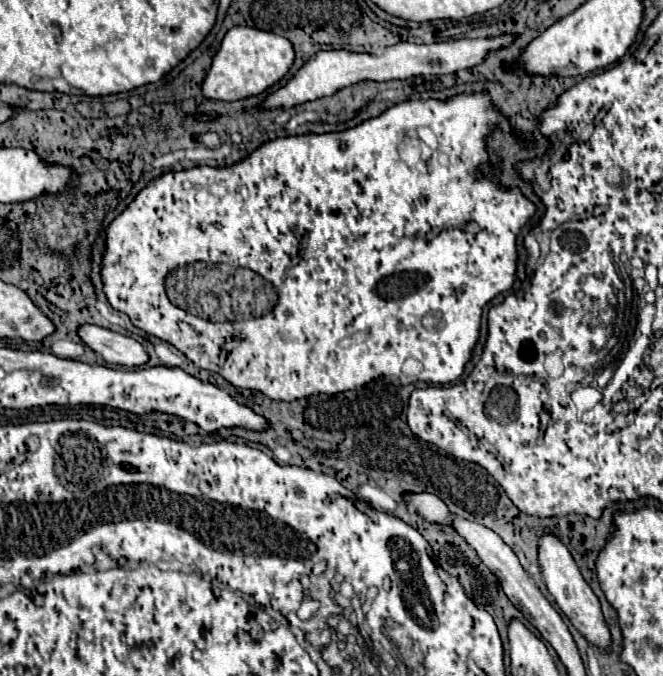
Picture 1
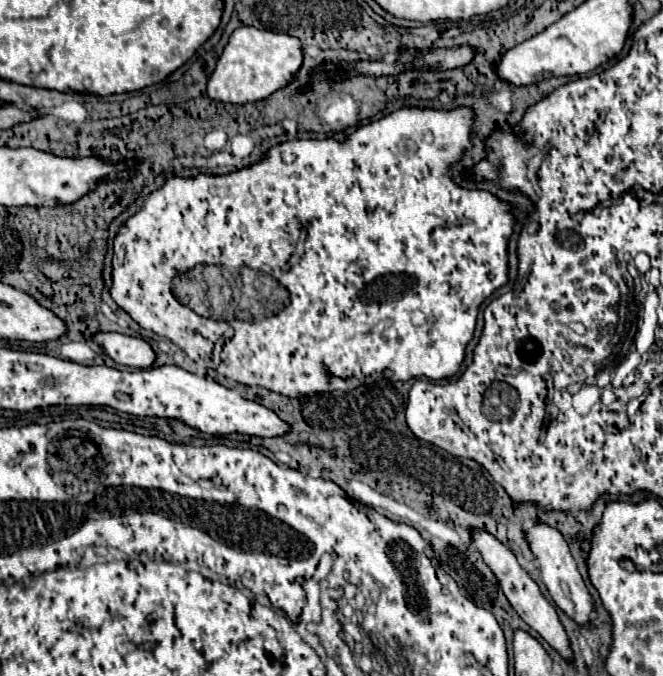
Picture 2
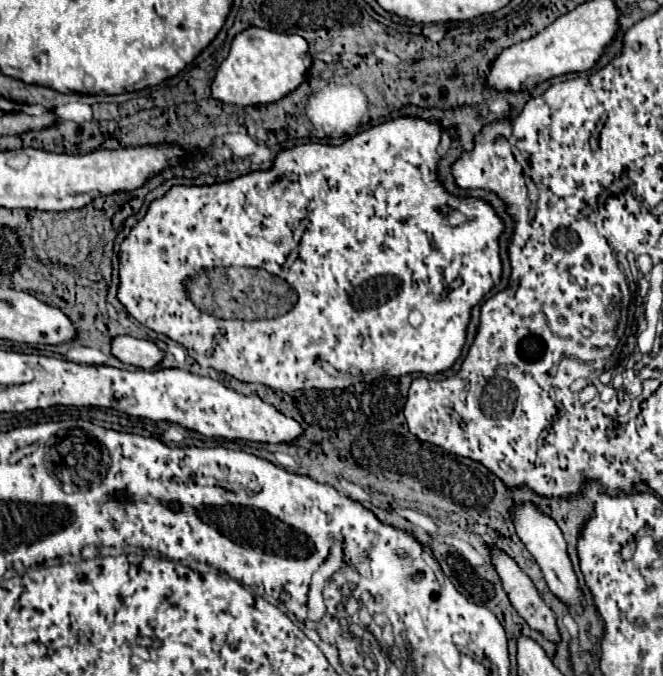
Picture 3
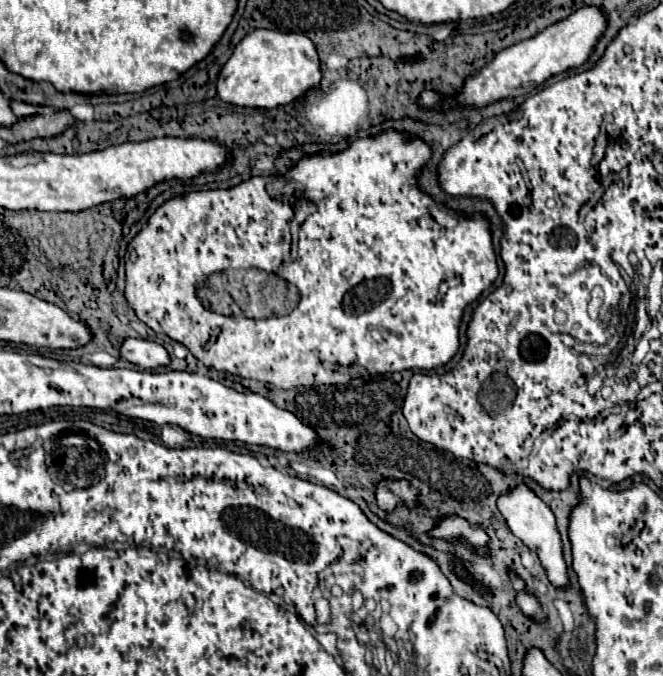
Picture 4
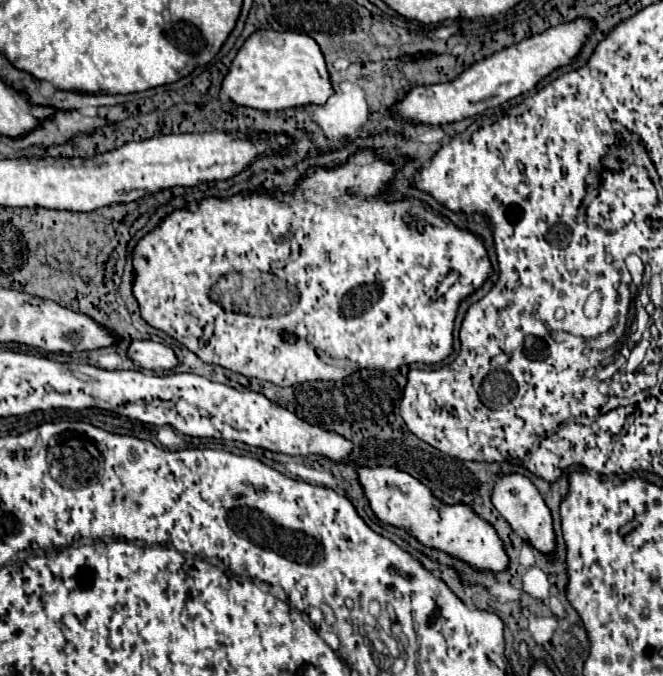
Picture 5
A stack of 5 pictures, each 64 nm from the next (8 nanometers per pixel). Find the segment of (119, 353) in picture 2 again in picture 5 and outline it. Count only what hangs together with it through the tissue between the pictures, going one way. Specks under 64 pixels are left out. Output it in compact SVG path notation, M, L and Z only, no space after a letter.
M132 340L126 354L144 370L172 370L178 364L176 354L154 340Z

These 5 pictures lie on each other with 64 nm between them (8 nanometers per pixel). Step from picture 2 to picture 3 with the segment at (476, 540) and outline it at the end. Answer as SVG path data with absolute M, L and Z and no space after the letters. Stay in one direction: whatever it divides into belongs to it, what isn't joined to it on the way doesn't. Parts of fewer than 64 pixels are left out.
M492 548L492 566L496 568L502 586L508 594L508 600L516 608L516 612L526 620L526 624L538 630L546 640L558 644L560 630L556 626L554 612L540 598L534 582L518 568L518 564L498 548Z

